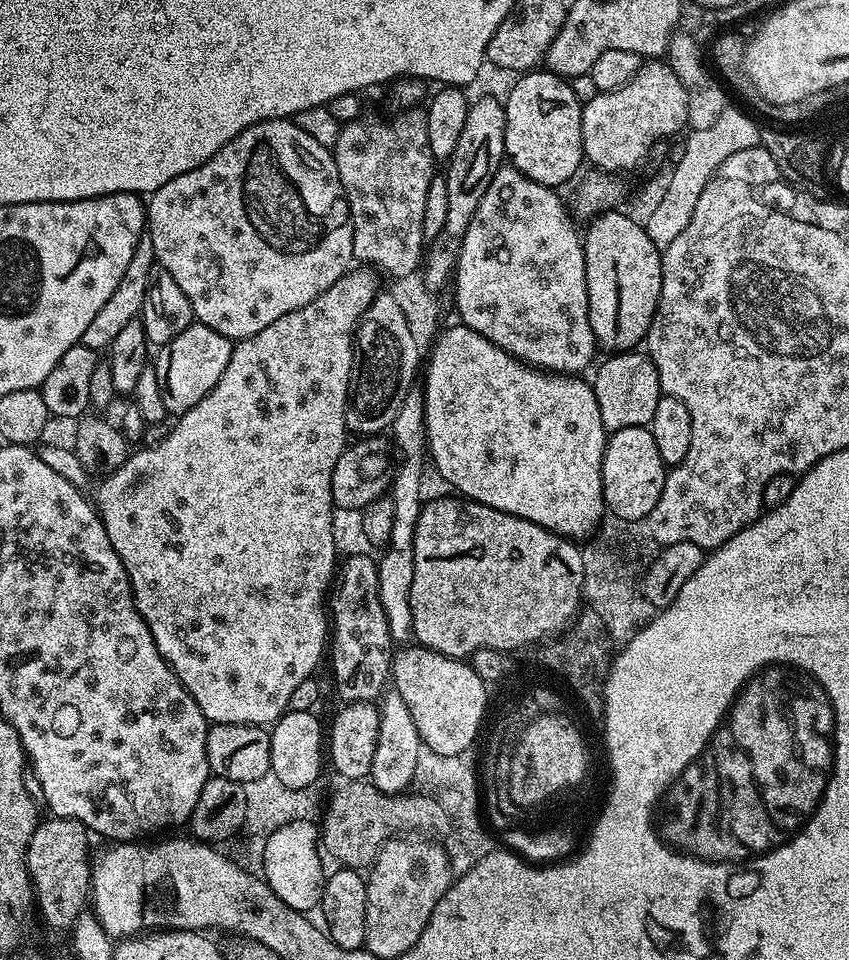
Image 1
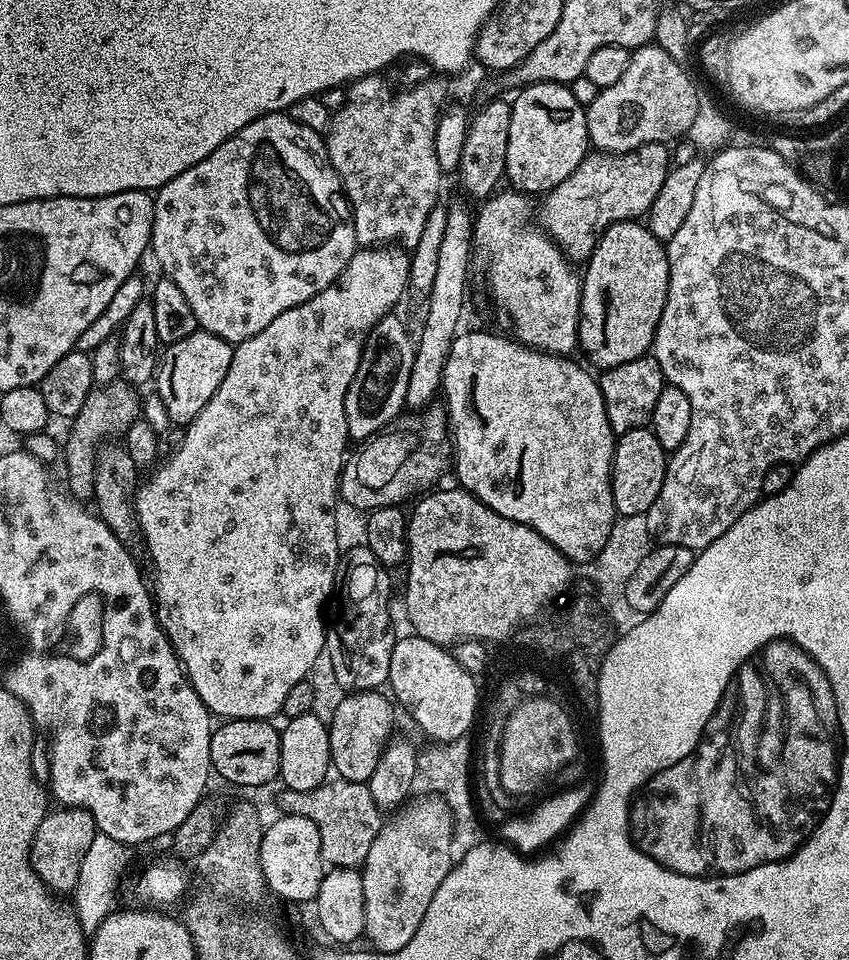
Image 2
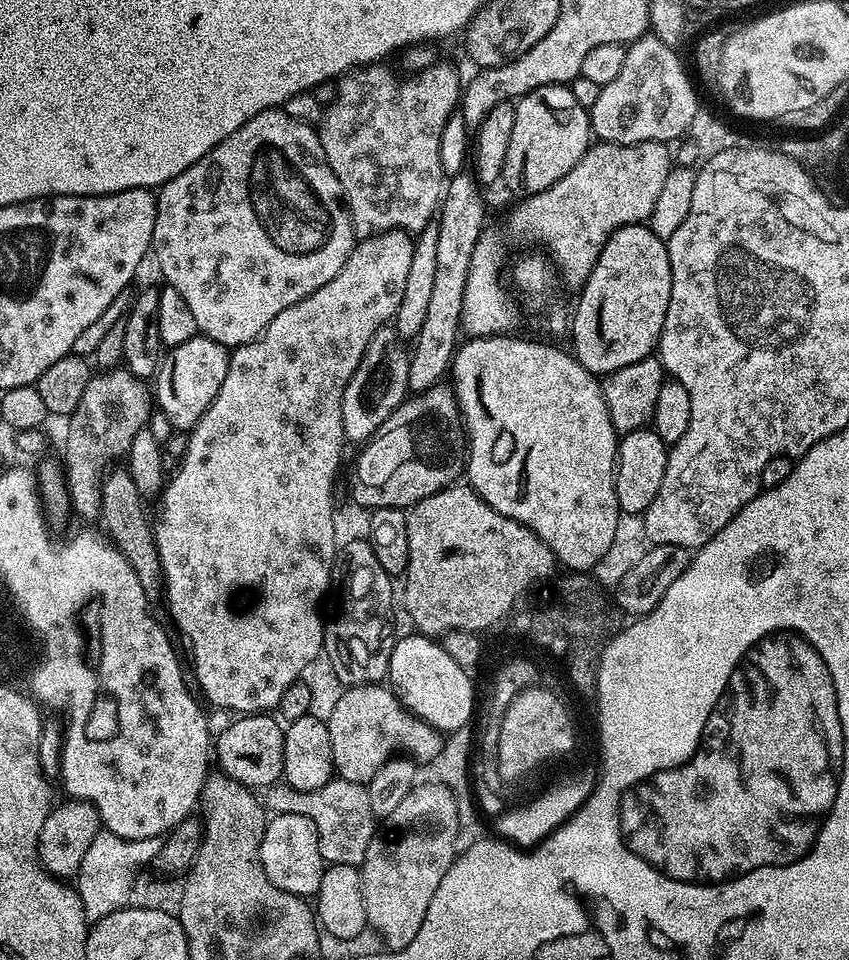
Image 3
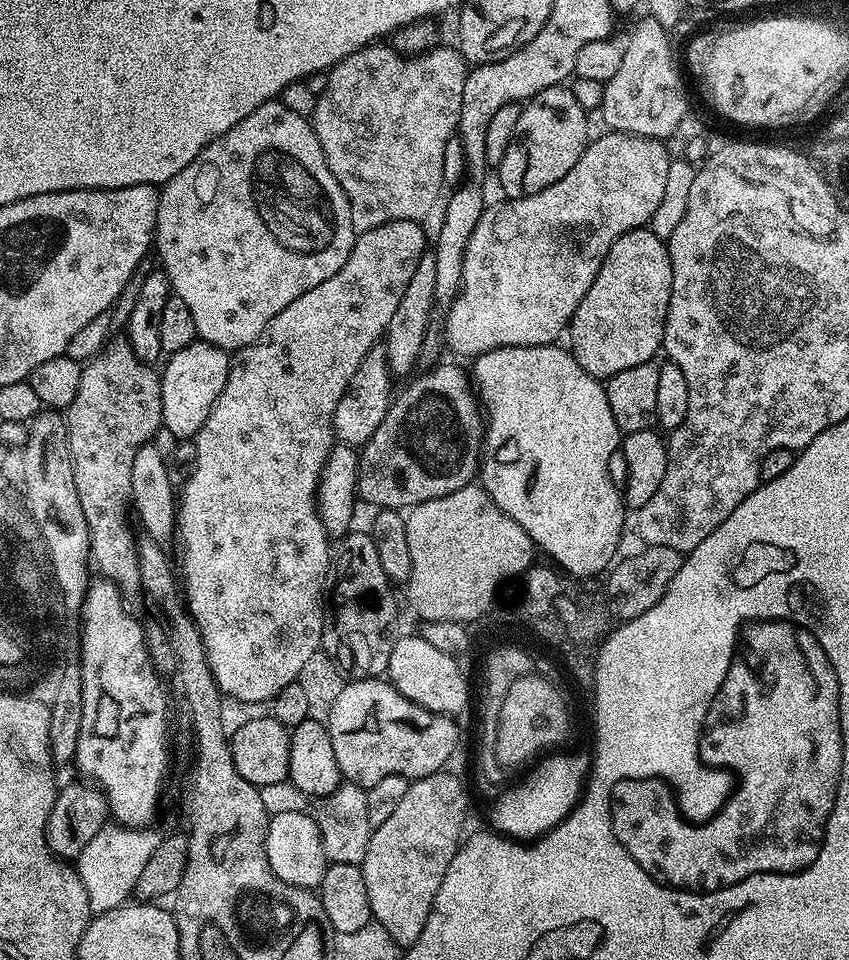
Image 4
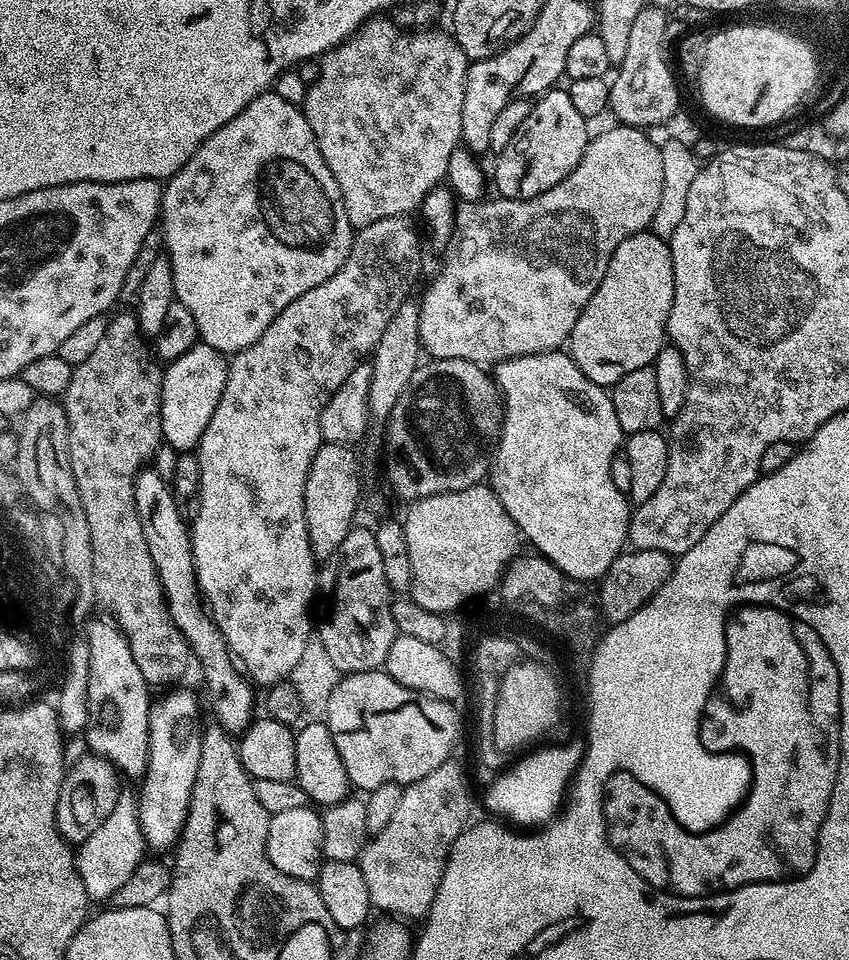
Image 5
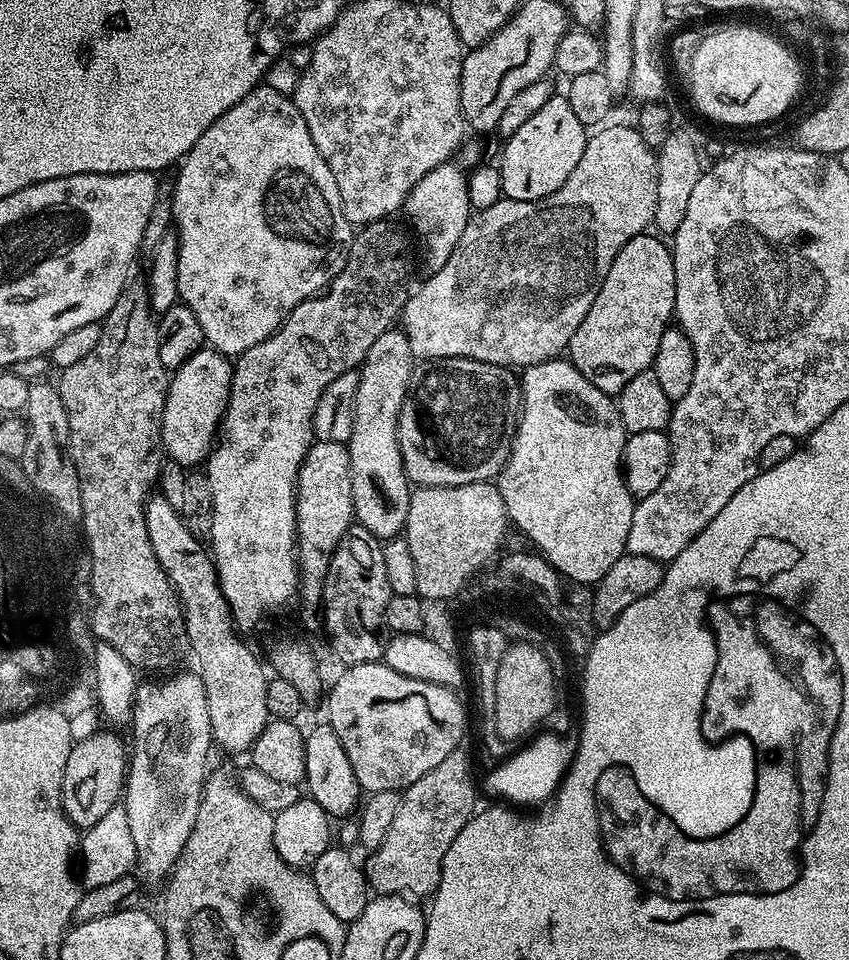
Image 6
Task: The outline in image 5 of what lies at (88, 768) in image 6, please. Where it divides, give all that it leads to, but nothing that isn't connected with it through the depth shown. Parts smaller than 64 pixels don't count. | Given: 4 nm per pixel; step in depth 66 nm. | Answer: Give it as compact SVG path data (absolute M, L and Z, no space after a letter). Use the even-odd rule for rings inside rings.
M87 754L74 762L64 773L64 781L58 794L56 807L56 825L62 838L73 846L79 846L106 822L110 810L114 810L114 802L122 795L121 777L111 762L103 756Z

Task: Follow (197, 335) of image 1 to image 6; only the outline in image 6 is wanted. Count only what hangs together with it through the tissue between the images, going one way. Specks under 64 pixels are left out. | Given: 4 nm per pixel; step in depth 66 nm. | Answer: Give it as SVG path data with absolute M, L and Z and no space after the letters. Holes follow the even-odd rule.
M205 346L171 373L166 406L162 410L160 435L167 459L185 466L200 466L207 461L208 453L214 447L214 437L219 433L224 411L228 409L233 367L229 357Z

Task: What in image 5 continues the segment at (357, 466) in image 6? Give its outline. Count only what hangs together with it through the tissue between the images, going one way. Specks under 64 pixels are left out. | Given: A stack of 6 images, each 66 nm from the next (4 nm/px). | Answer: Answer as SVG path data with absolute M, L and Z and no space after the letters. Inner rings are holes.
M415 299L405 300L394 313L394 318L386 322L386 330L382 330L382 338L378 338L370 363L370 394L368 395L368 414L373 421L387 421L391 416L402 390L410 382L414 370L422 363L422 345L420 342L420 305Z

